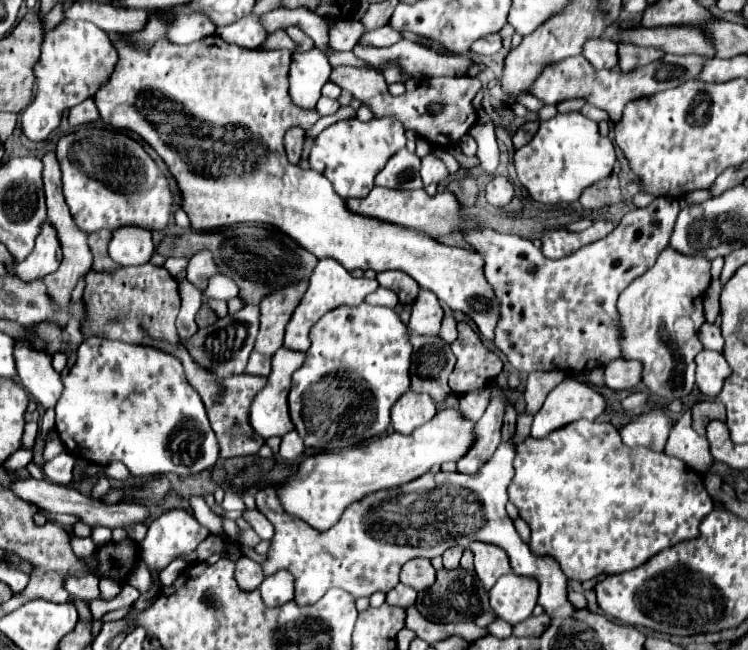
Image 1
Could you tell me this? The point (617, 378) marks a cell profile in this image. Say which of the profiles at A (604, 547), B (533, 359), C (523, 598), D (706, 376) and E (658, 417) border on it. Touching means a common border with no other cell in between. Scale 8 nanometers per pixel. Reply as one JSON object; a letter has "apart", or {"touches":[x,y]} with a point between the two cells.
{"A":"apart","B":{"touches":[612,361]},"C":"apart","D":"apart","E":"apart"}

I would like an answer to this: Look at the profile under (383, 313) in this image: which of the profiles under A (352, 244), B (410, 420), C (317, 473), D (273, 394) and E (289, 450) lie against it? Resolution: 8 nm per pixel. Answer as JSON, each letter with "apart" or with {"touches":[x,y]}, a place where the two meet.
{"A":"apart","B":{"touches":[392,406]},"C":{"touches":[358,445]},"D":{"touches":[290,389]},"E":{"touches":[300,436]}}

